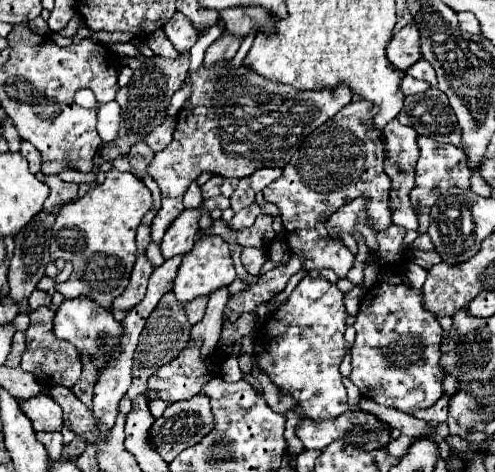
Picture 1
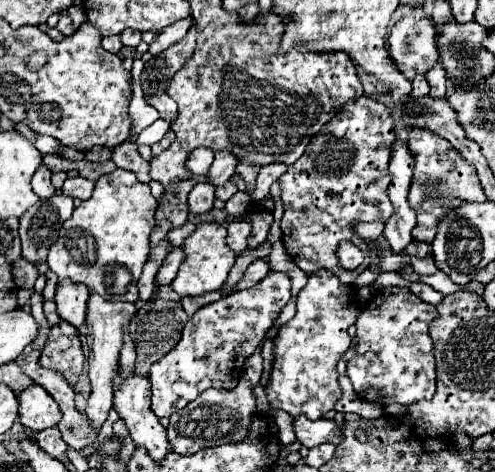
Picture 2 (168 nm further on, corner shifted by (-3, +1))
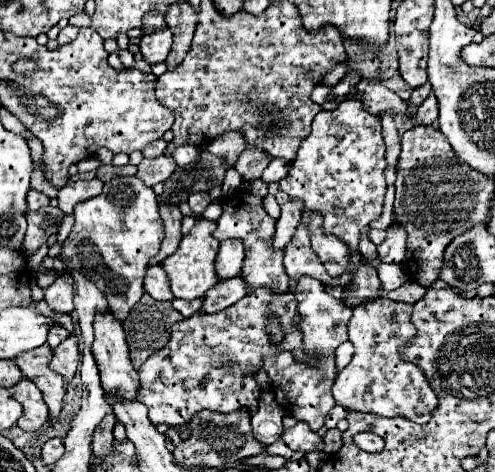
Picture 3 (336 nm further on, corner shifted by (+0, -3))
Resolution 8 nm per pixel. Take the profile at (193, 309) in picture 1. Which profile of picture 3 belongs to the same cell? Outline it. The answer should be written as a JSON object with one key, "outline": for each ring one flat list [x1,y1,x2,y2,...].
{"outline":[[174,298,174,300,172,300,172,306,174,306,184,318,190,318,192,314,196,314,196,312,202,308,202,304,204,304,202,298,196,298,196,300,190,300,190,302,180,300,180,298]]}

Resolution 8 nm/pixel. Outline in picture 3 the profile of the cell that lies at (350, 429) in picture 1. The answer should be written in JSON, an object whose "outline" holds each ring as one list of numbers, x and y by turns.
{"outline":[[298,422,296,426,284,430,282,440,288,444,290,450,300,450,300,452,312,452,312,450,324,450,322,438,308,428,308,424]]}

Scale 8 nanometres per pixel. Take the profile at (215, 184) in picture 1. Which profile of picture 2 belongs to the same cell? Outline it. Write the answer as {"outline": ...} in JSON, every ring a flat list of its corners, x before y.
{"outline":[[217,152,215,162,209,170,211,184,223,186,235,174,235,166,237,166,237,160,235,160,235,156,231,156,231,152]]}

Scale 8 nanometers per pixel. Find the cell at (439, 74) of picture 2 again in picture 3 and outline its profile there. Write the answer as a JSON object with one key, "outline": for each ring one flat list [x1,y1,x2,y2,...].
{"outline":[[430,94,430,96,418,106,418,110,416,110,416,114,412,116,412,120,414,120,414,124,424,124,424,126,428,126,428,124,434,124,434,122,436,122,436,116,438,116,438,100,436,100,434,94]]}

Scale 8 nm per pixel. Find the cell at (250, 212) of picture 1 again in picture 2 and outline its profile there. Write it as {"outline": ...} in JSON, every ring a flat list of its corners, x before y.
{"outline":[[231,222,227,234,227,246,239,256,247,248,247,238,251,234,251,224,249,222]]}

